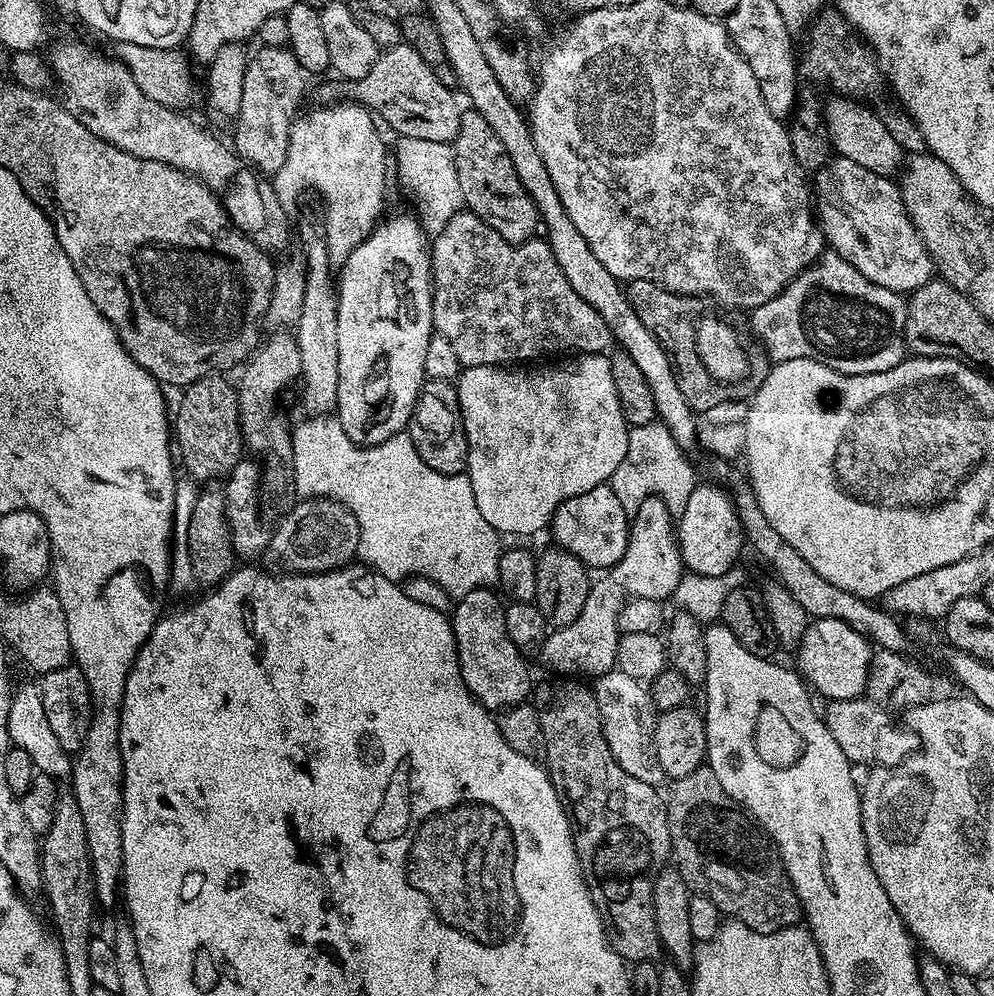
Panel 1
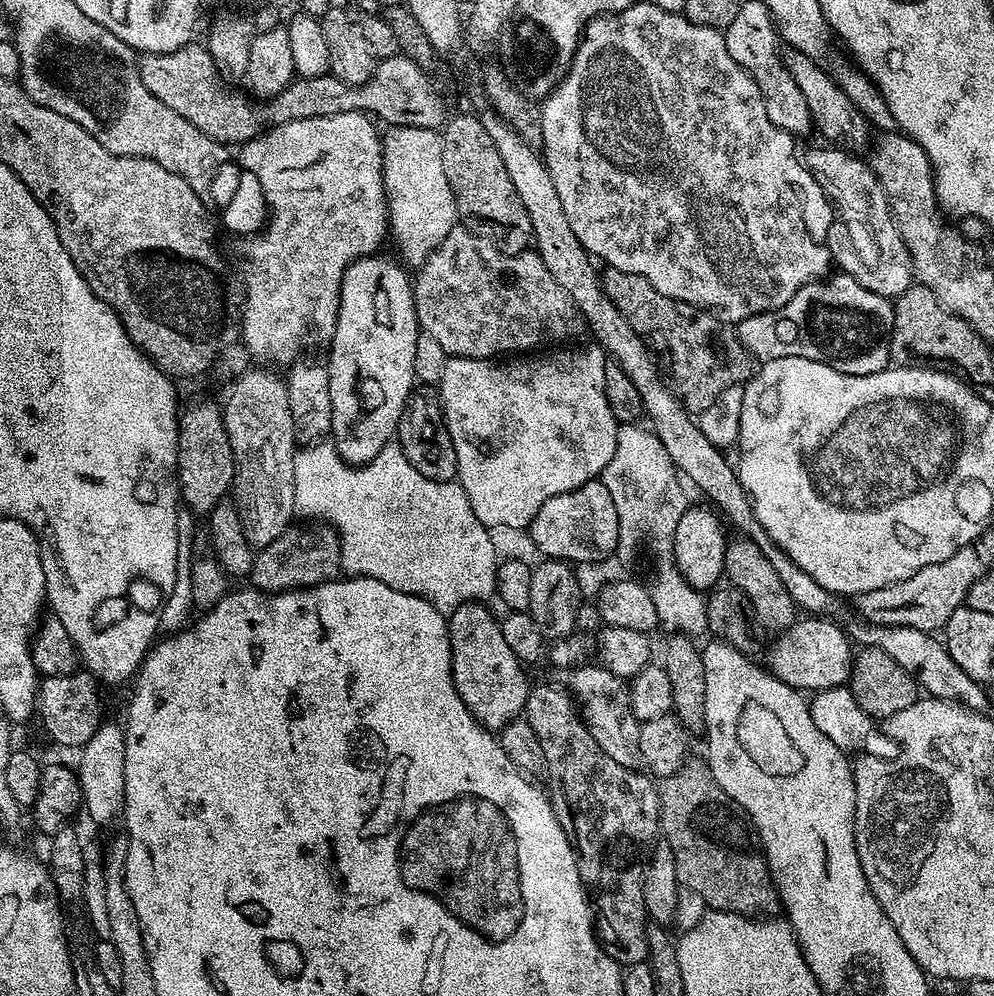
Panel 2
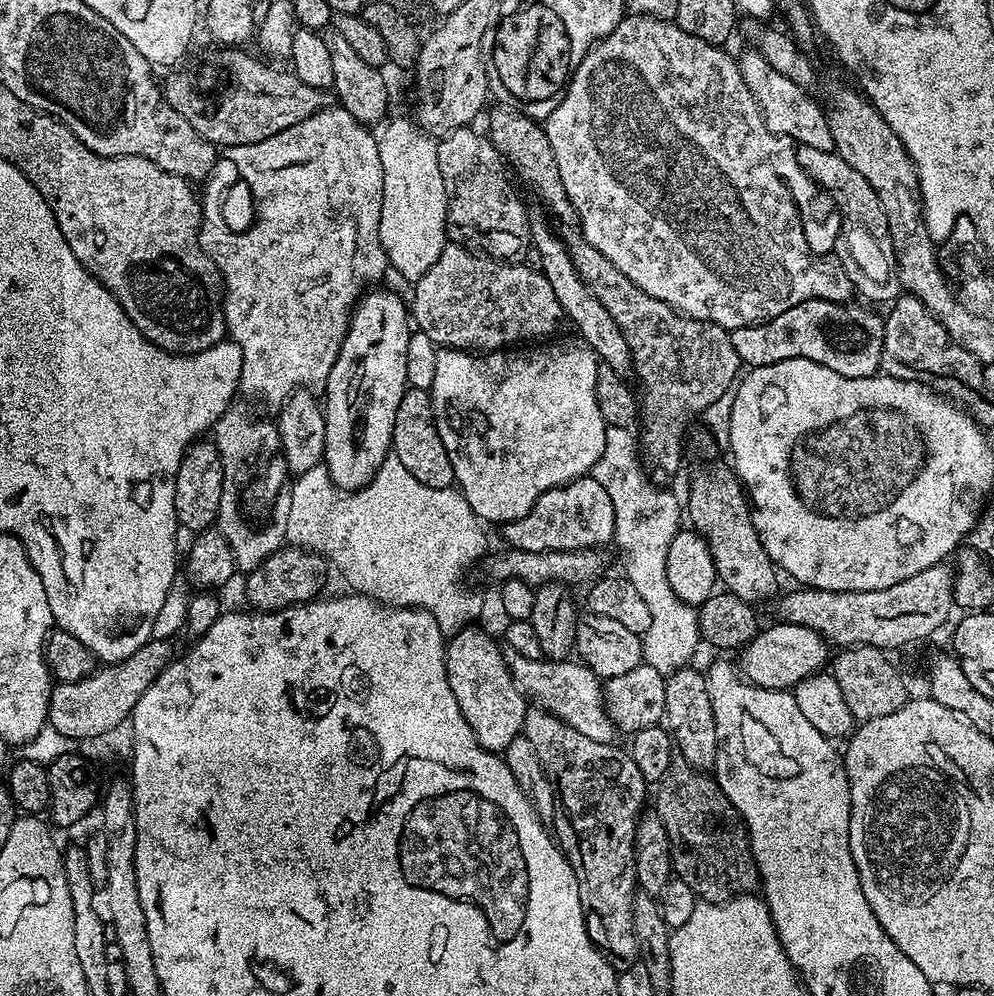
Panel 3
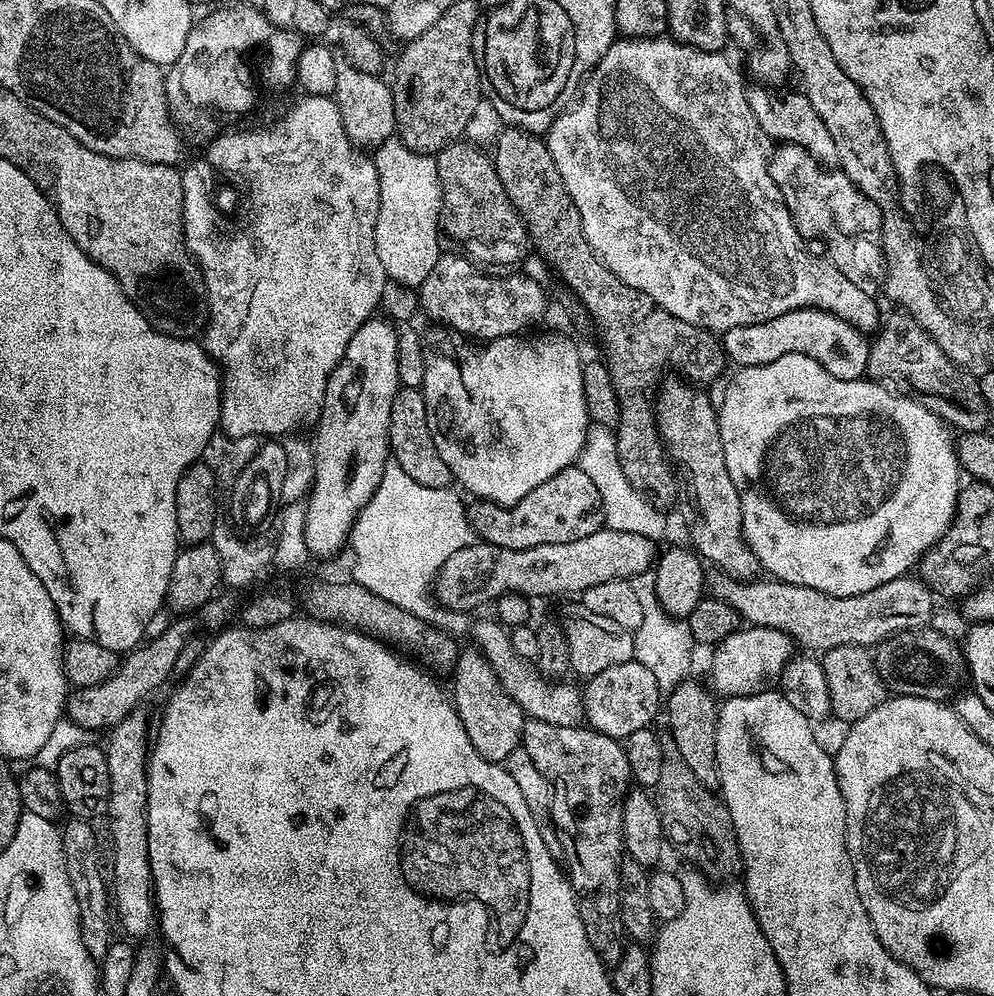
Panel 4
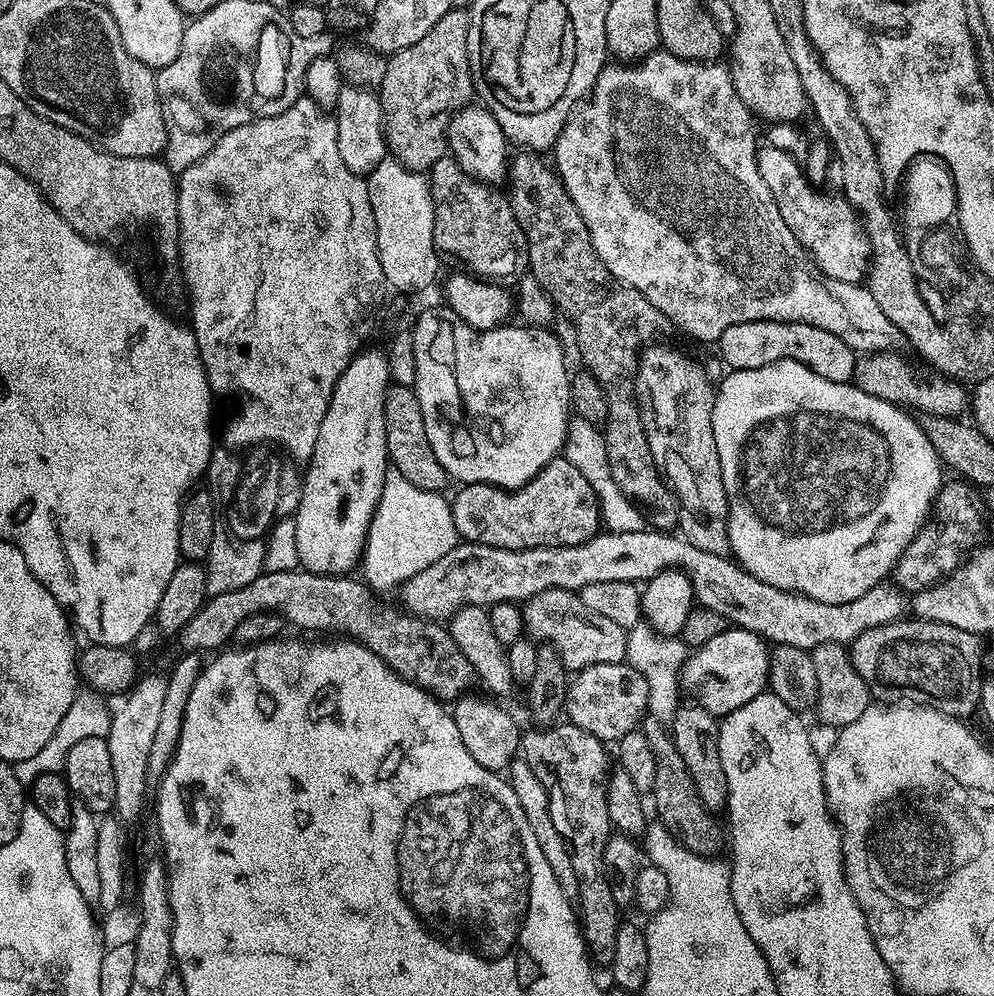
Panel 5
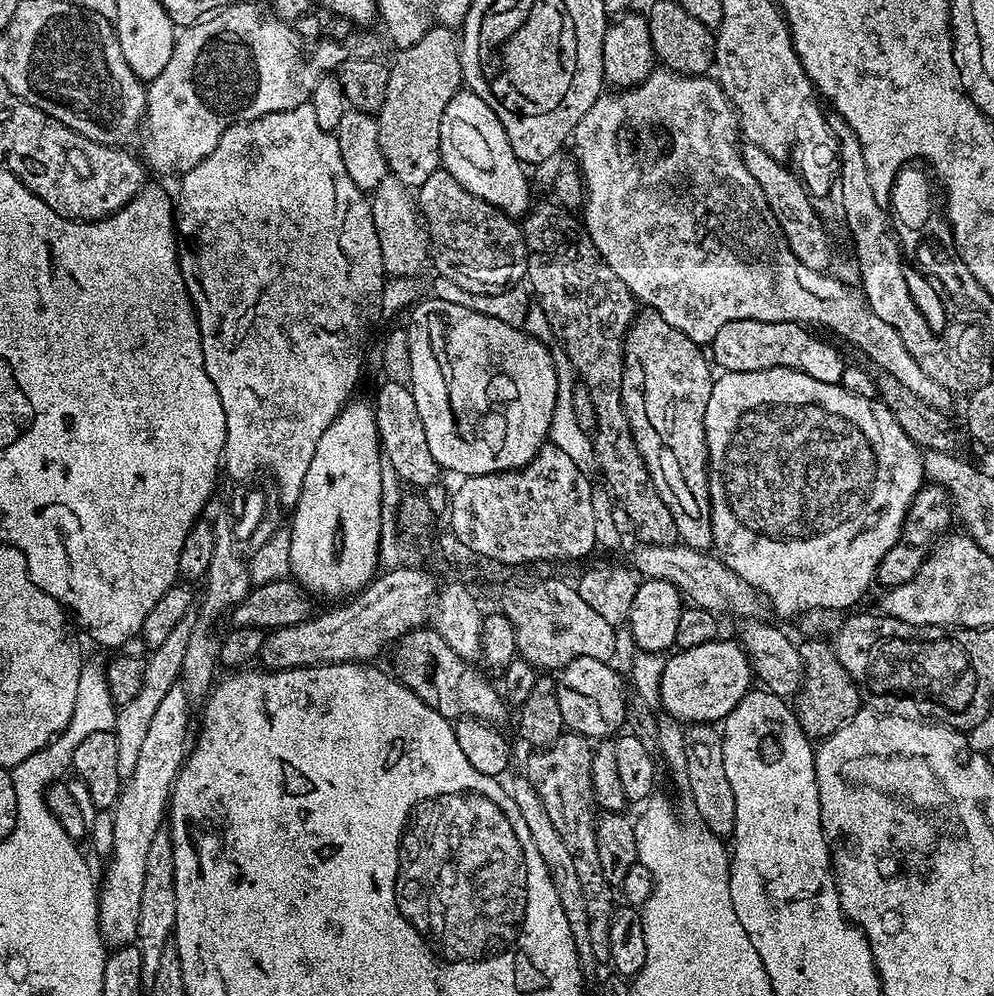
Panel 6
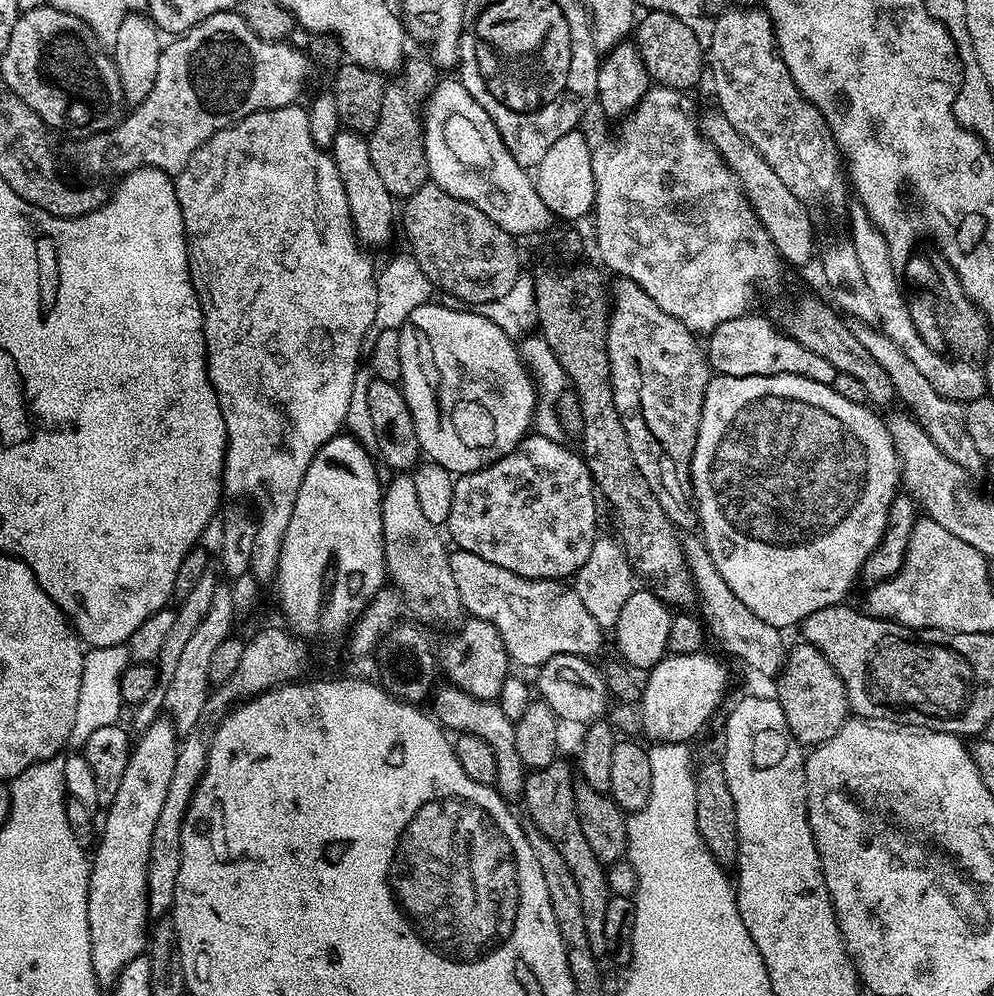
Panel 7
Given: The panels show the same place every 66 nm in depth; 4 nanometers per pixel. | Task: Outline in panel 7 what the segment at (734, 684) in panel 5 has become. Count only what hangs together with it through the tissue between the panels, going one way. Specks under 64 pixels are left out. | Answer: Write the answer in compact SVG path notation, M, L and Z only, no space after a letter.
M701 650L695 652L694 654L686 654L685 656L673 656L671 654L665 654L661 660L659 660L653 668L647 669L646 676L648 676L648 681L643 681L642 691L640 694L640 727L642 729L643 735L649 736L649 741L659 742L665 744L666 742L672 742L674 744L683 744L685 742L691 741L691 736L696 736L704 728L704 723L715 714L720 708L720 702L724 698L724 690L728 686L728 674L726 672L725 666L718 660L714 660L712 657L707 656L707 651Z

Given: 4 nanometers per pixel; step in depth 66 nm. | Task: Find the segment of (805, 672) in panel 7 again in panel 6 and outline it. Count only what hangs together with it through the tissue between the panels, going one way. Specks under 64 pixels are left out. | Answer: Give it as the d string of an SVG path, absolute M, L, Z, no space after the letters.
M808 638L799 645L804 660L804 683L794 697L794 711L802 730L809 738L834 734L862 707L862 692L846 674L842 662L834 654L831 643L824 638Z

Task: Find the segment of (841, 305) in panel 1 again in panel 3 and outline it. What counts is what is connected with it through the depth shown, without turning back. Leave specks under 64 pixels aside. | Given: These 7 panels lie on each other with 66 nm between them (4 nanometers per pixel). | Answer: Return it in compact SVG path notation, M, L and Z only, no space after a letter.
M807 300L798 306L790 306L778 318L765 320L763 324L751 324L745 328L733 328L730 335L734 342L734 350L738 354L741 365L761 368L774 362L782 362L790 358L806 358L810 362L818 362L846 378L866 378L880 372L882 342L884 341L884 322L881 313L867 312L864 308L855 308L855 303L848 302L843 306L829 300Z

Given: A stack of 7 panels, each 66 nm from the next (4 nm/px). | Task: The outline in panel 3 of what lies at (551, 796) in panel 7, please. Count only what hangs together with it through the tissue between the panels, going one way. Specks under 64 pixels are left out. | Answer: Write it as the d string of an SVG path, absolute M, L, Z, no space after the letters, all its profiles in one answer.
M539 706L529 707L524 719L522 733L530 738L538 750L540 765L548 773L552 781L562 816L568 819L572 827L572 836L576 839L576 848L567 849L568 861L572 864L574 878L578 878L578 898L582 902L584 921L588 936L604 955L606 962L616 969L617 973L625 972L630 966L638 962L640 951L638 942L634 938L634 918L632 917L632 898L638 891L636 883L636 824L645 811L644 795L649 785L642 778L642 770L634 766L631 755L615 743L603 744L594 742L594 738L586 738L586 734L578 734L574 726L565 720L559 720L554 714Z

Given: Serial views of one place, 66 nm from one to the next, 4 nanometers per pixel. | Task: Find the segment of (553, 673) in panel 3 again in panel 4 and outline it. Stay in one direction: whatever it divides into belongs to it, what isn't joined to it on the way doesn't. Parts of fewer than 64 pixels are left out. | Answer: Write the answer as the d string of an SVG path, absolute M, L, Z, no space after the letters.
M489 618L489 620L475 621L476 641L474 647L486 658L486 662L494 670L502 690L514 698L520 709L524 711L525 717L550 722L554 726L577 727L584 720L584 698L579 687L572 684L560 684L564 682L553 682L549 677L540 671L539 667L531 660L524 660L510 646L508 637L509 629L505 628L499 620Z

